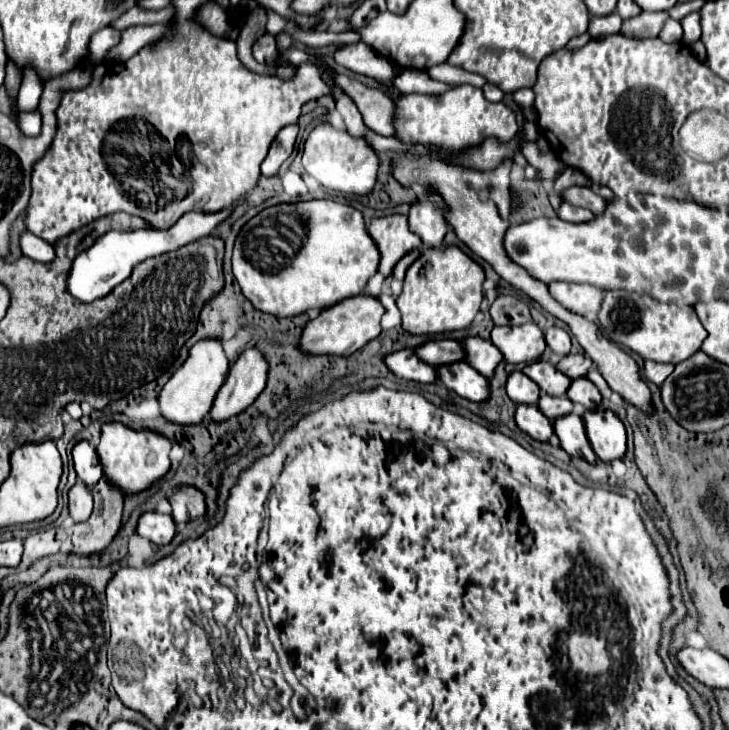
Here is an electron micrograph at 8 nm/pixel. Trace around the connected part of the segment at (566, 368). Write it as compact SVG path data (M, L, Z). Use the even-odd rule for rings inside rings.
M568 355L568 357L564 357L564 361L560 361L558 365L556 365L562 373L566 373L568 377L572 377L572 379L580 379L580 377L586 377L586 373L590 371L590 367L592 367L592 361L590 361L590 357L586 357L586 355Z

